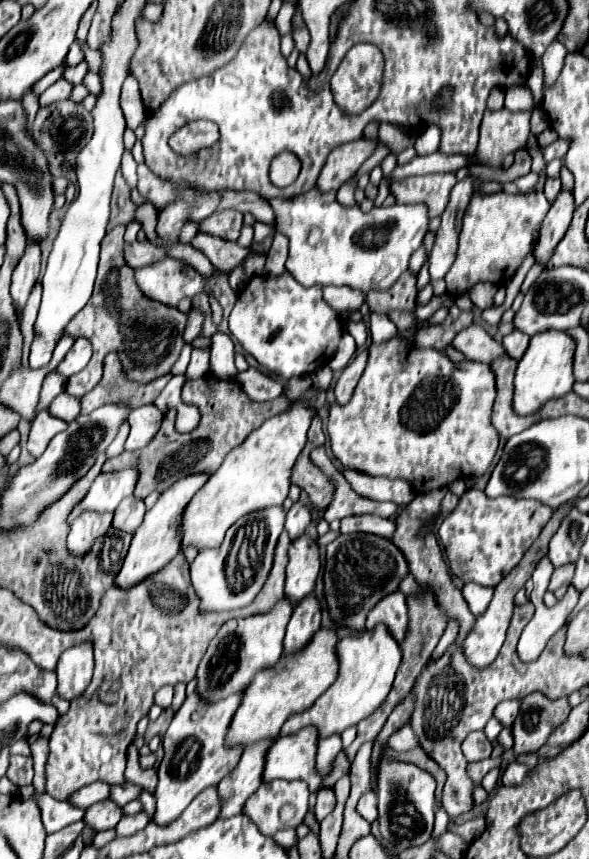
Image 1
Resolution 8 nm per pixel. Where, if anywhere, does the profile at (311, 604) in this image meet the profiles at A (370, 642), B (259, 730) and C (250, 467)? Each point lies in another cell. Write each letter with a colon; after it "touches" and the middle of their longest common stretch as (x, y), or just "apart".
A: apart
B: touches (304, 646)
C: apart

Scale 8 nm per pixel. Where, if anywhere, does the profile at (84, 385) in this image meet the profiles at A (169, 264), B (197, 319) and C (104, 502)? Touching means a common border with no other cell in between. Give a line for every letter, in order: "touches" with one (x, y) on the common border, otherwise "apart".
A: touches (146, 296)
B: touches (183, 329)
C: apart

